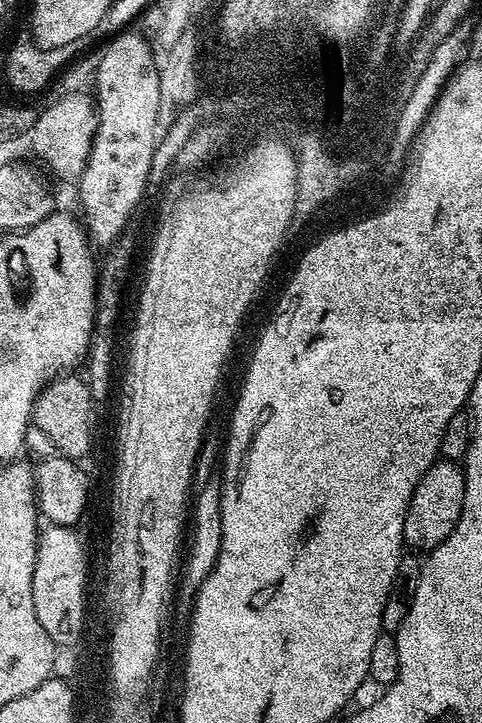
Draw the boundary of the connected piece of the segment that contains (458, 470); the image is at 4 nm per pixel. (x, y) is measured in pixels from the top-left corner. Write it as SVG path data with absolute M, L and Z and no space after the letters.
M437 459L436 463L430 466L430 470L426 470L426 474L422 474L422 482L418 482L418 486L410 498L410 506L406 510L404 519L405 545L412 550L437 548L448 537L450 530L454 530L454 526L462 514L465 490L463 467L455 460Z

